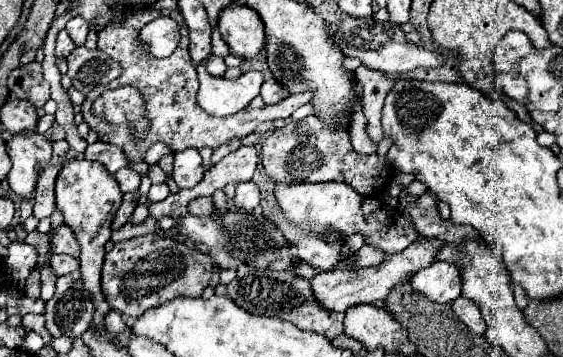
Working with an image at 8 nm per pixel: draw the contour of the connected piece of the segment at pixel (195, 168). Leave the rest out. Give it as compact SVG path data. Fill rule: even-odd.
M196 148L174 152L174 172L172 178L180 188L194 188L204 176L202 158Z

